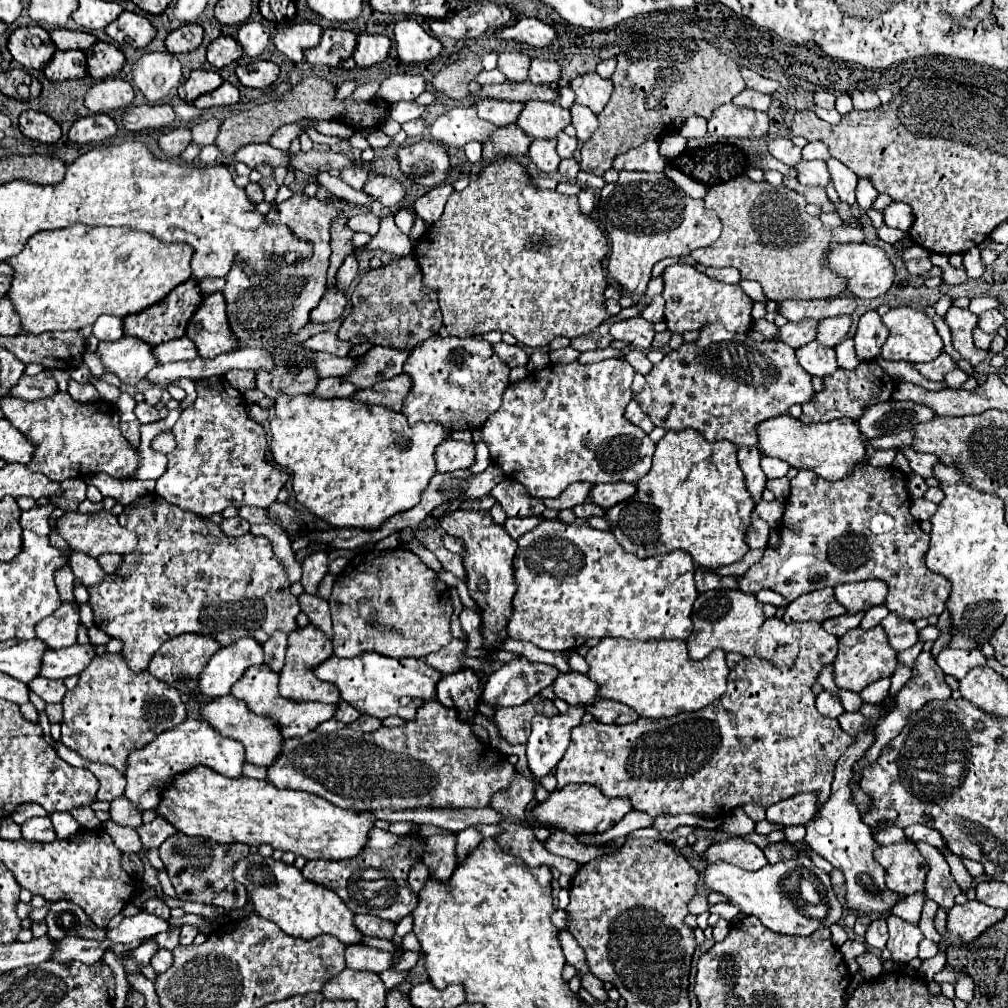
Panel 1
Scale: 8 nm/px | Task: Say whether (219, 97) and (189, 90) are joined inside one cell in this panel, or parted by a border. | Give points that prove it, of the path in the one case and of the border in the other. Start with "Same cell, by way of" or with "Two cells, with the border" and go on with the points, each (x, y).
Two cells, with the border (194, 103), (194, 100), (196, 100), (198, 96), (211, 92), (212, 90), (216, 90), (218, 86), (221, 86), (225, 82)

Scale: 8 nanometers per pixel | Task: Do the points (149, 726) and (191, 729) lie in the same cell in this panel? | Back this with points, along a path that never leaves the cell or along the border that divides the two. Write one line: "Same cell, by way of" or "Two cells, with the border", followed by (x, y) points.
Two cells, with the border (125, 774), (128, 769), (129, 755), (134, 750), (144, 749), (150, 742), (155, 741), (160, 734), (163, 734), (166, 730), (176, 729), (187, 719)

